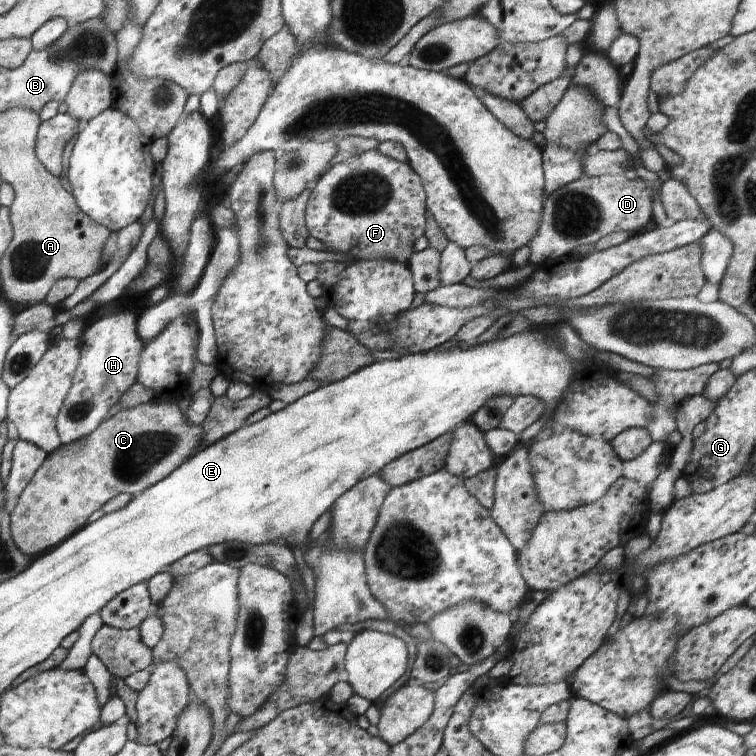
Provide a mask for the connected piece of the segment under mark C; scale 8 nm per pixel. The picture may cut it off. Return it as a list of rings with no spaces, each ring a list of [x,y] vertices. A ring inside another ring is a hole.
[[[154,402],[121,410],[110,420],[103,422],[99,429],[80,441],[63,444],[49,456],[46,463],[20,498],[20,503],[11,513],[13,538],[17,546],[27,556],[40,558],[53,549],[64,545],[80,529],[88,526],[88,518],[97,510],[103,509],[112,498],[121,493],[132,496],[144,493],[175,473],[192,456],[195,456],[203,442],[201,425],[193,426],[179,410],[179,404]]]

